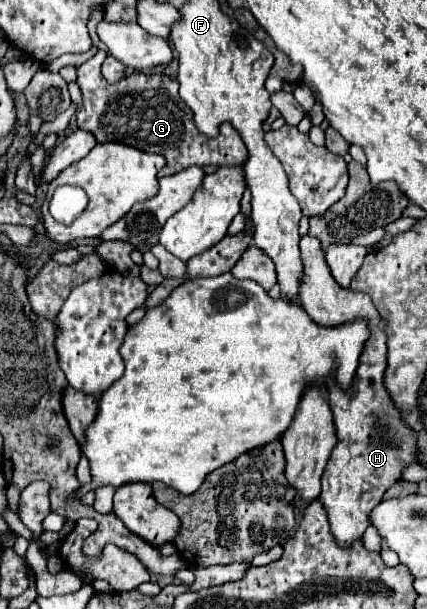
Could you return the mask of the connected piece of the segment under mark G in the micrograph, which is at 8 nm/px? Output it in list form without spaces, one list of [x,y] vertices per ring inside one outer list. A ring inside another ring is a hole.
[[[96,52],[88,62],[76,68],[76,82],[82,90],[82,106],[76,114],[76,124],[80,130],[94,134],[98,144],[120,142],[148,154],[164,156],[166,166],[158,172],[158,176],[176,174],[188,166],[230,166],[246,162],[248,150],[230,122],[220,126],[220,134],[216,138],[202,134],[194,126],[192,110],[178,96],[176,76],[162,72],[134,72],[132,76],[110,84],[100,72],[102,62],[104,52]]]

